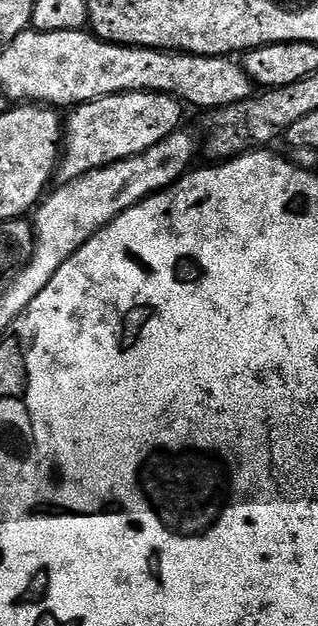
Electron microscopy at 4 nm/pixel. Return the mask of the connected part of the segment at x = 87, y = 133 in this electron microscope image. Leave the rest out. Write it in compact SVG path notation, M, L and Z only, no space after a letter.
M130 91L78 104L65 119L58 178L60 175L63 183L71 183L93 169L113 165L157 145L157 141L165 141L165 137L180 130L183 111L184 104L178 99L152 91Z

